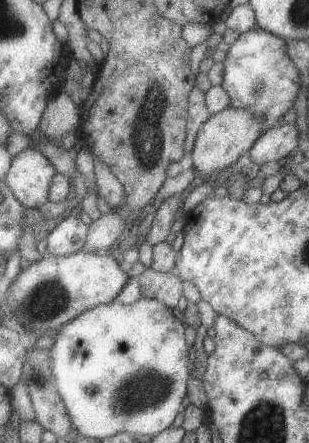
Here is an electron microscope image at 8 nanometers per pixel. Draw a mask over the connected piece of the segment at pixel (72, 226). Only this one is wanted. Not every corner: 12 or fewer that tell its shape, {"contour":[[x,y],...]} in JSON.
{"contour":[[75,210],[48,234],[47,254],[78,253],[89,226]]}

